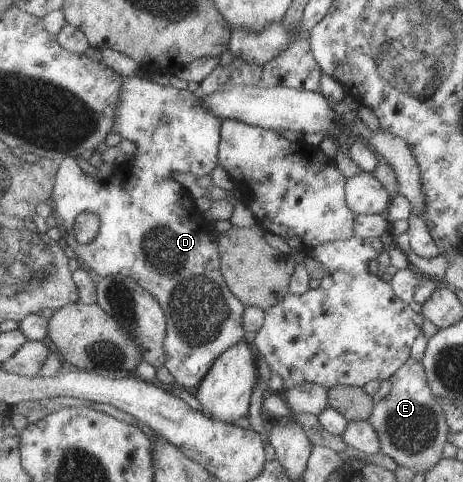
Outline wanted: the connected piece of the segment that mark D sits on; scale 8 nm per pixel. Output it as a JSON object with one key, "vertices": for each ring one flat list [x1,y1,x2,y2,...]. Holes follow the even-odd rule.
{"vertices":[[139,75,124,76,121,79,119,87,117,104,115,105,112,114,112,133,118,133,122,139,128,139,135,144,135,151,133,152,133,159,129,162,115,165,112,174,99,181,94,181,93,177,89,175,83,175,74,158,62,158,61,162,57,164,57,170,55,173,55,180,53,183,53,190,51,198,54,199,54,207,56,207,54,213,55,218,62,219,62,224,68,233,64,239,61,239,62,245,68,245,73,249,75,255,78,255,82,261,90,268,90,272,93,275,101,278,107,275,120,274,127,278,133,279,140,287,143,287,154,299,160,304,165,317,165,338,163,341,163,350,165,351,165,362,163,366,166,367,168,373,172,375,176,386,189,392,196,391,200,380,206,375,206,372,212,367,214,360,233,343,236,343,240,338,247,337,242,327,242,312,245,308,240,300,232,295,232,292,228,289,228,286,224,283,219,268,219,251,217,250,217,240,212,239,212,225,206,224,201,216,201,212,193,205,193,197,190,195,189,189,184,188,181,184,178,184,172,179,172,171,178,171,178,173,186,173,194,175,197,179,203,175,210,174,212,169,217,165,217,145,219,142,219,129,221,126,221,119,217,118,210,110,205,108,202,97,197,92,190,92,189,90,178,90,173,86,161,86,154,81,144,80],[81,211,91,211,99,217,99,229,96,237,90,243,79,244,74,240,72,235,71,224,74,223,74,218]]}

